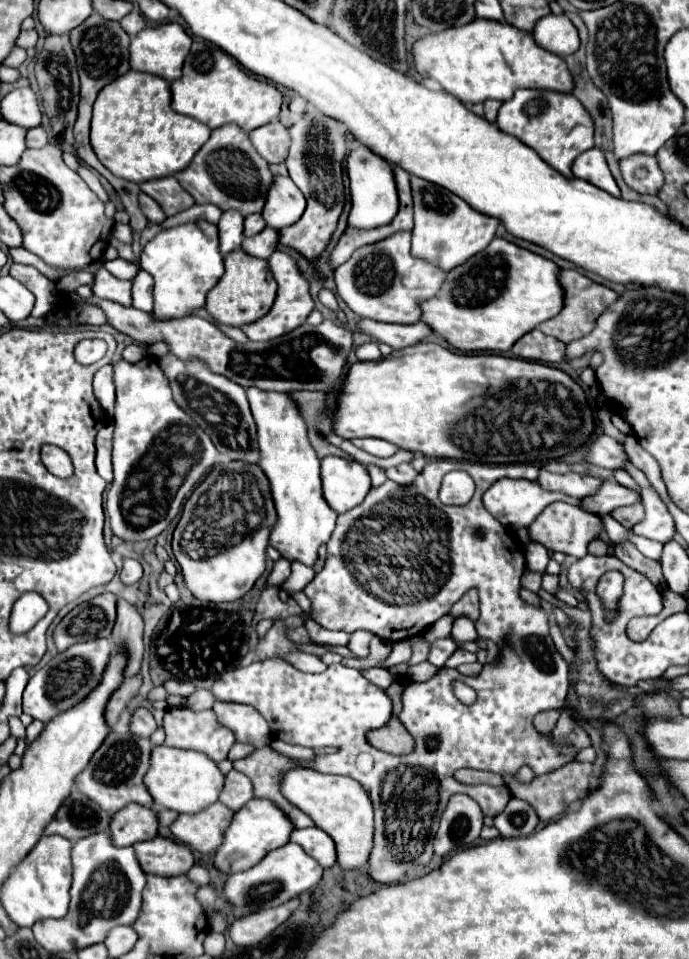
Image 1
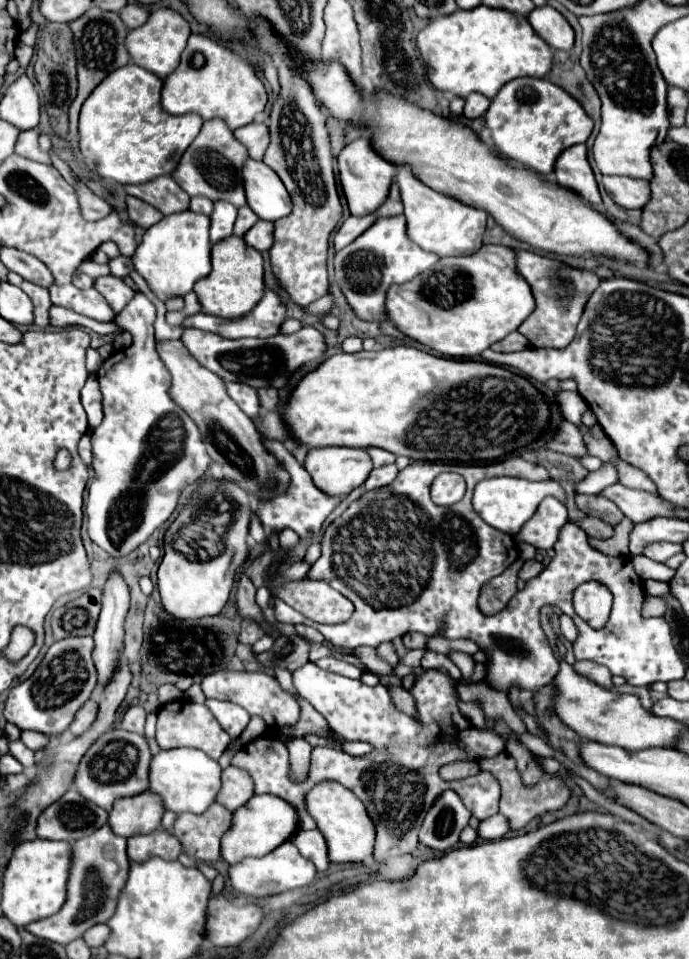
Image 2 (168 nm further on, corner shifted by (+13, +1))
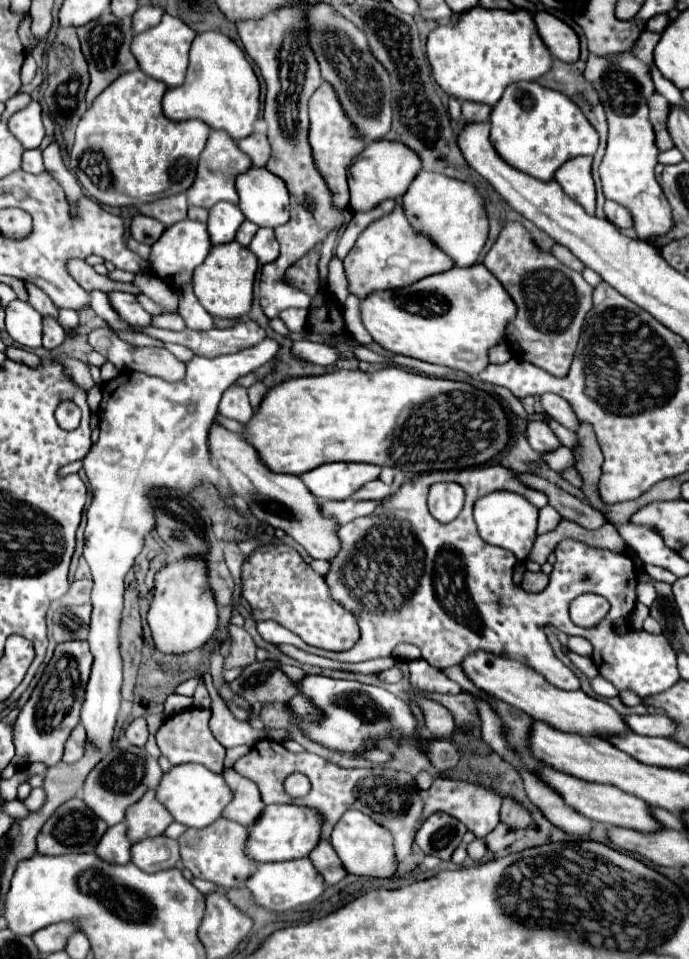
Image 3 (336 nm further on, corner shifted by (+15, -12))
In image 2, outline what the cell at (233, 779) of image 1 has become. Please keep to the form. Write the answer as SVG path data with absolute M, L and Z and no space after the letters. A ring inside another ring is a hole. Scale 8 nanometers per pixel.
M229 765L227 769L223 769L221 781L223 781L223 787L217 795L217 801L225 805L229 811L243 807L255 795L251 775L239 767Z

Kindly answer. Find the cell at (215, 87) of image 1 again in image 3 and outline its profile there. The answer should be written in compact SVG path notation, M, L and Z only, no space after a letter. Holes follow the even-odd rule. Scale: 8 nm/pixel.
M203 32L193 40L185 82L169 88L163 96L163 114L169 120L197 118L213 130L225 130L233 140L241 140L253 132L259 110L259 80L239 46L221 32Z

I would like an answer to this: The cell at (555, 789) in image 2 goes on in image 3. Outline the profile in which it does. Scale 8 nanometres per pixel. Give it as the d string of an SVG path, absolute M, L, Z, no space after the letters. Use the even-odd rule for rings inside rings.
M501 822L485 840L487 840L489 850L497 854L497 852L503 852L507 846L511 846L517 840L517 830L513 830L511 826Z

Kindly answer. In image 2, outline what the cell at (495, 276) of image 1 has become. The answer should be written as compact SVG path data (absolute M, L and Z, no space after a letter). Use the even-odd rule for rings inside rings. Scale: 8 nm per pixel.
M483 245L473 255L443 257L431 269L423 271L419 277L403 285L391 285L391 289L387 289L385 309L387 319L393 321L393 325L403 335L419 341L429 349L439 351L445 357L473 359L511 331L517 331L517 327L535 309L535 299L527 281L515 269L515 253L503 245Z

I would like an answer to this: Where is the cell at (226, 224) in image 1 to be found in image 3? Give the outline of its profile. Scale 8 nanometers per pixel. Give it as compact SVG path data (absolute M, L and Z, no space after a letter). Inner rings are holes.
M229 202L215 204L209 210L209 220L207 220L207 228L211 234L213 246L227 244L227 242L235 240L235 232L243 220L245 220L245 216L239 210L239 206L229 204Z

